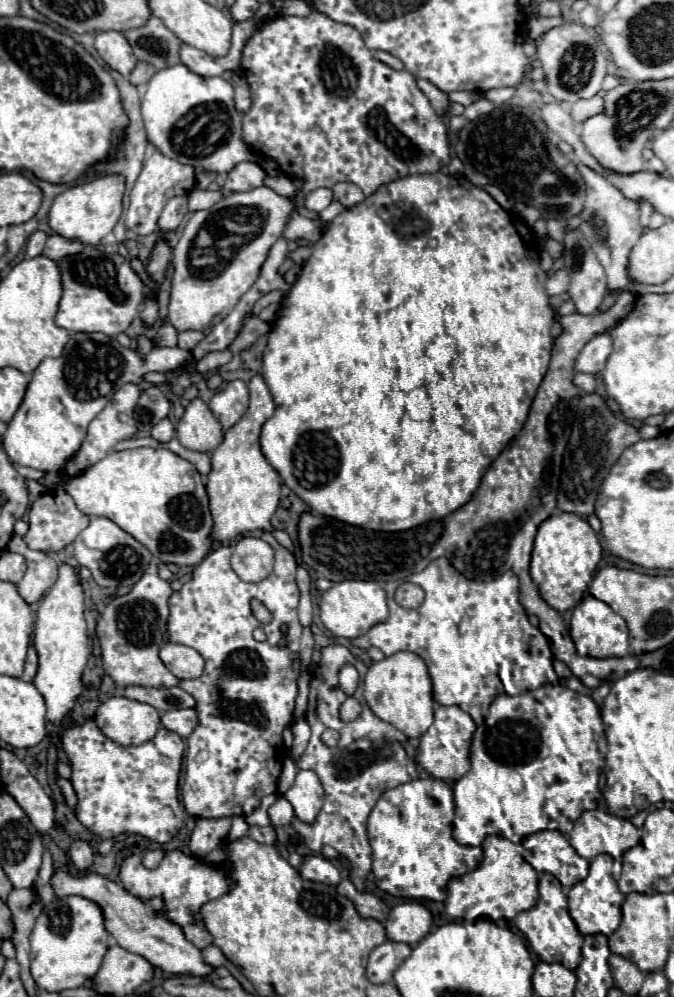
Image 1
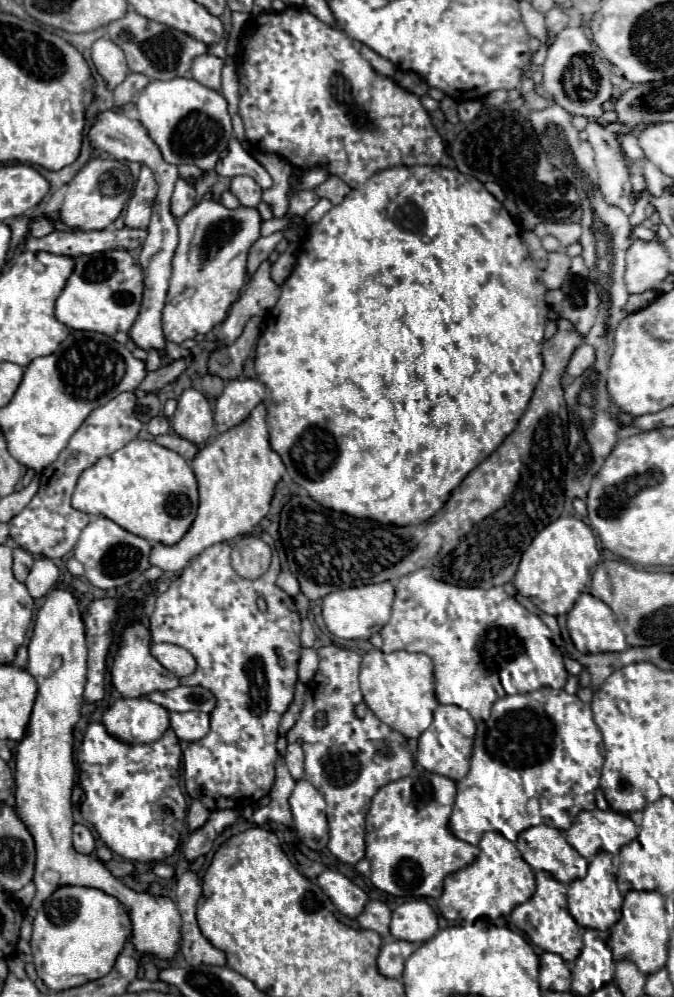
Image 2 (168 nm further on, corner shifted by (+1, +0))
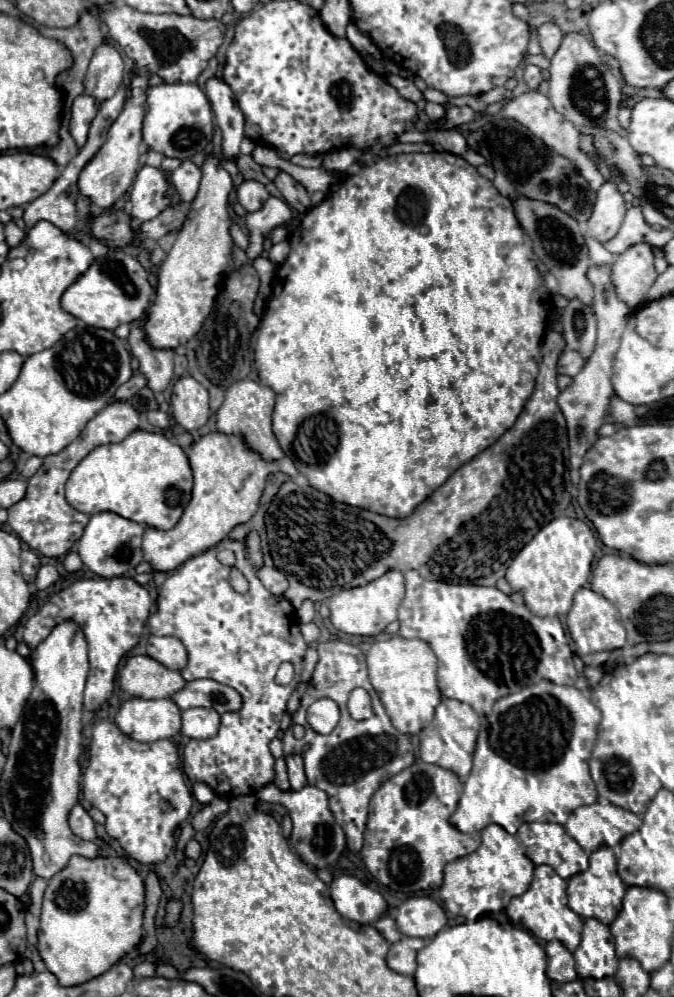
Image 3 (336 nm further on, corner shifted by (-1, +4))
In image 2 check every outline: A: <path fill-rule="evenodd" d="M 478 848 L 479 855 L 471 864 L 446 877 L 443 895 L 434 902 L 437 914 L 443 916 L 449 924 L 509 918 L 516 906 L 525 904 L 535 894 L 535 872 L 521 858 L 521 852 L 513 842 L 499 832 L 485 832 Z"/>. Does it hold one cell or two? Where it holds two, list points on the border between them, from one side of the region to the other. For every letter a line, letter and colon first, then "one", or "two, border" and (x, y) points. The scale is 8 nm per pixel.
A: one

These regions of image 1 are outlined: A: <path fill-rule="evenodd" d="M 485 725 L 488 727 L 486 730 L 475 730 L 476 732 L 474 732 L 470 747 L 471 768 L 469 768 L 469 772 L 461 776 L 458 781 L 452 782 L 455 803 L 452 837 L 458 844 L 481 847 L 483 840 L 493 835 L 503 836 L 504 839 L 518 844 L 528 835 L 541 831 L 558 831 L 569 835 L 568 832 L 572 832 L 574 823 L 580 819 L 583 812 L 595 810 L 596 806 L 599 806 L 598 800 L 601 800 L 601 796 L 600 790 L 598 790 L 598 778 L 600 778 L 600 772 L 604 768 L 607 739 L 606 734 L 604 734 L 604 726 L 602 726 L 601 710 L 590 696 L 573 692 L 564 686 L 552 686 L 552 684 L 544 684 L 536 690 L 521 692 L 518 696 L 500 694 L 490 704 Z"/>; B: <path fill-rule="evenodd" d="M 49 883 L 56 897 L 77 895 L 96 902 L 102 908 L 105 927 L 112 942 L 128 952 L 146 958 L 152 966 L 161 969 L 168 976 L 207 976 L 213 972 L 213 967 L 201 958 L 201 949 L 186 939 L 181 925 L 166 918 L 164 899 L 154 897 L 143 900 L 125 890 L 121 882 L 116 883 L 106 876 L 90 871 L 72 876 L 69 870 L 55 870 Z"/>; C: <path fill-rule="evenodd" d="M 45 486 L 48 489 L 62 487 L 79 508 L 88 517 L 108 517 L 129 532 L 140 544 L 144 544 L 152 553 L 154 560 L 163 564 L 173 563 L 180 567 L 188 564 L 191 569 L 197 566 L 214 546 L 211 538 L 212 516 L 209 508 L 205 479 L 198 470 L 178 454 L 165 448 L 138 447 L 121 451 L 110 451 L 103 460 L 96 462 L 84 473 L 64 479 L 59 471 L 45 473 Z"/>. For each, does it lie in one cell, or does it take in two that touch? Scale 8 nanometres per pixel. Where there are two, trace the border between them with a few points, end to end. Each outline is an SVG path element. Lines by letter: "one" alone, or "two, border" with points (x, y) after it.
A: one
B: one
C: one

